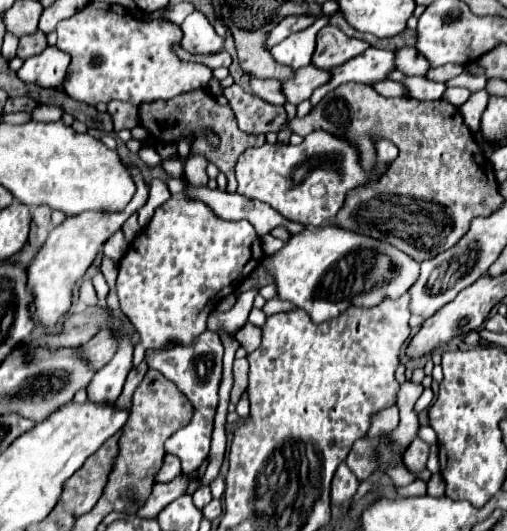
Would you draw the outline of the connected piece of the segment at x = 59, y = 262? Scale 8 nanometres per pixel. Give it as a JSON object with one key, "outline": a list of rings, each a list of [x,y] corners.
{"outline":[[[131,165],[127,169],[135,182],[137,190],[135,197],[129,201],[129,205],[123,211],[113,211],[113,213],[85,211],[85,213],[79,213],[79,215],[71,215],[59,227],[55,227],[49,233],[47,243],[35,255],[35,259],[29,267],[29,289],[35,295],[35,307],[37,307],[37,311],[33,315],[35,323],[43,323],[43,325],[53,327],[55,323],[59,323],[63,319],[63,315],[71,307],[73,285],[85,275],[87,267],[91,265],[91,261],[97,255],[97,249],[103,247],[103,243],[117,229],[121,229],[121,225],[129,219],[131,213],[135,213],[137,209],[141,209],[145,205],[147,185],[137,166]]]}

